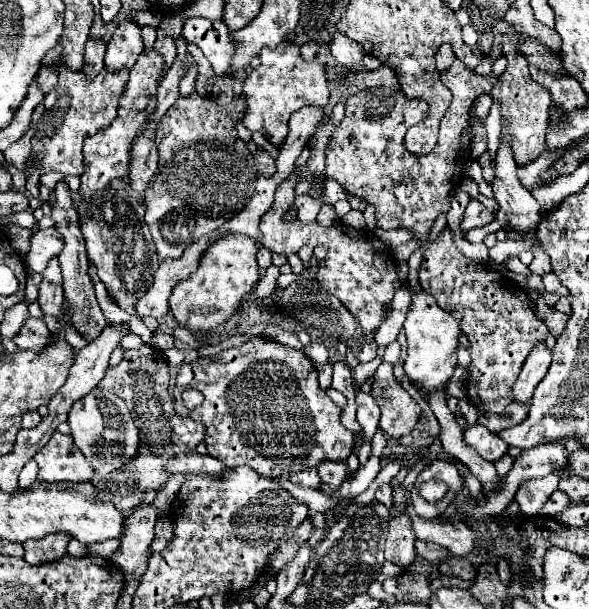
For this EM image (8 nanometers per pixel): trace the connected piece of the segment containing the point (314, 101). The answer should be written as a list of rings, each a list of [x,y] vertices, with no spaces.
[[[286,40],[276,48],[260,50],[260,64],[246,78],[242,94],[246,98],[246,114],[242,120],[244,126],[250,132],[260,132],[270,144],[280,146],[288,134],[290,116],[302,106],[318,106],[324,110],[328,106],[330,90],[324,64],[320,60],[302,60],[300,48]]]

